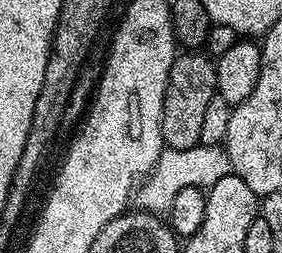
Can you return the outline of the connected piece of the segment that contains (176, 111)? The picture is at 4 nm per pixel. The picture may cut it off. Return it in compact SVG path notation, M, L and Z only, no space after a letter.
M186 51L175 56L172 63L172 71L168 75L168 87L164 95L164 111L162 112L162 139L165 148L193 150L193 145L200 142L200 127L204 124L204 111L208 108L208 103L216 95L216 71L214 61L205 52Z

